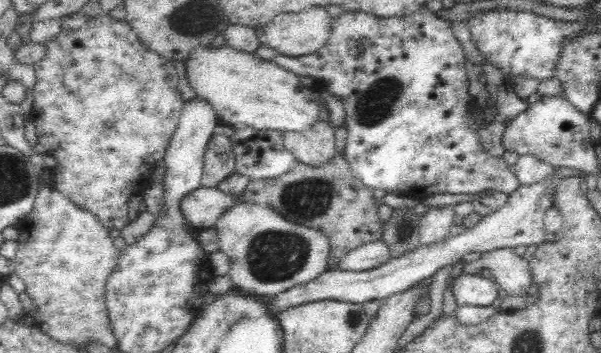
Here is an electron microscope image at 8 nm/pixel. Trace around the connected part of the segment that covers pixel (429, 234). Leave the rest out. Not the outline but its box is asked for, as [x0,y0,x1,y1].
[418,205,455,245]

